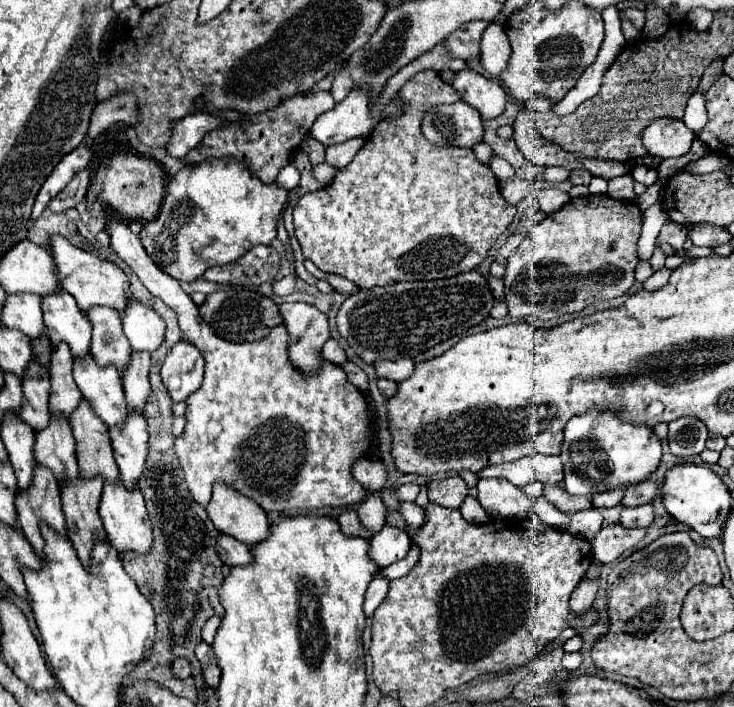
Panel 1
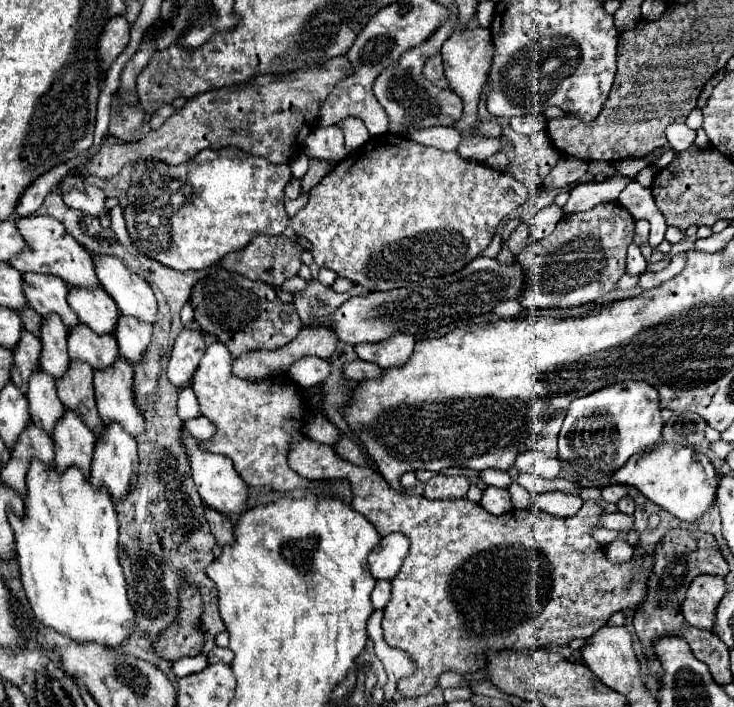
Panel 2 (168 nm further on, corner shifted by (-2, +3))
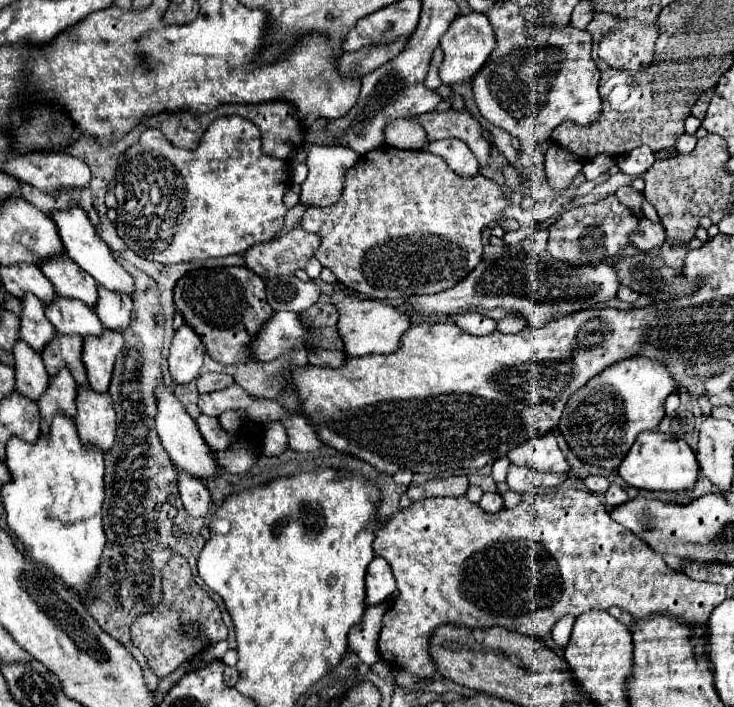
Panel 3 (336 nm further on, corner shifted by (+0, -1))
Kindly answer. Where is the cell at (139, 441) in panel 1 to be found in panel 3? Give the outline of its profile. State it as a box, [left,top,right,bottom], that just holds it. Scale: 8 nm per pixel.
[84,331,124,393]

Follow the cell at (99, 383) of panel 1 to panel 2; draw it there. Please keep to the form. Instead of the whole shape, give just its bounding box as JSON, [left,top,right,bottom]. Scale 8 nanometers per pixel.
[68,323,118,369]

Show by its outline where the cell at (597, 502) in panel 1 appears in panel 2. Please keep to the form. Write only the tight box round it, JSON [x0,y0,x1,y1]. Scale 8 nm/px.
[614,443,718,523]

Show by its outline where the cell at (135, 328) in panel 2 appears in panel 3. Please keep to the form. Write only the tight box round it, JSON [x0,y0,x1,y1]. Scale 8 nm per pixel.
[96,287,132,333]

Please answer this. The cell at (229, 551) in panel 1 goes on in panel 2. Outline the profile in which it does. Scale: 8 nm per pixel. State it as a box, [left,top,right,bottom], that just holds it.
[206,507,232,545]

